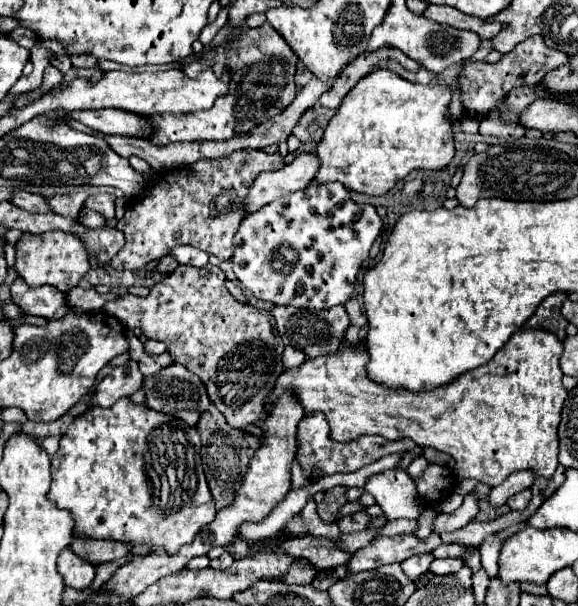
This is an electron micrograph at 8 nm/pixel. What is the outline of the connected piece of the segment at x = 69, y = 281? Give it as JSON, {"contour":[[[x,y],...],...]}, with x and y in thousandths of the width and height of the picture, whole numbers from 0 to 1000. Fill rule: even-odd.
{"contour":[[[87,381],[76,388],[42,384],[42,391],[28,401],[28,447],[35,457],[45,460],[52,474],[93,470],[114,483],[135,470],[135,464],[149,454],[152,444],[156,444],[156,427],[149,408],[125,384],[111,381]]]}

